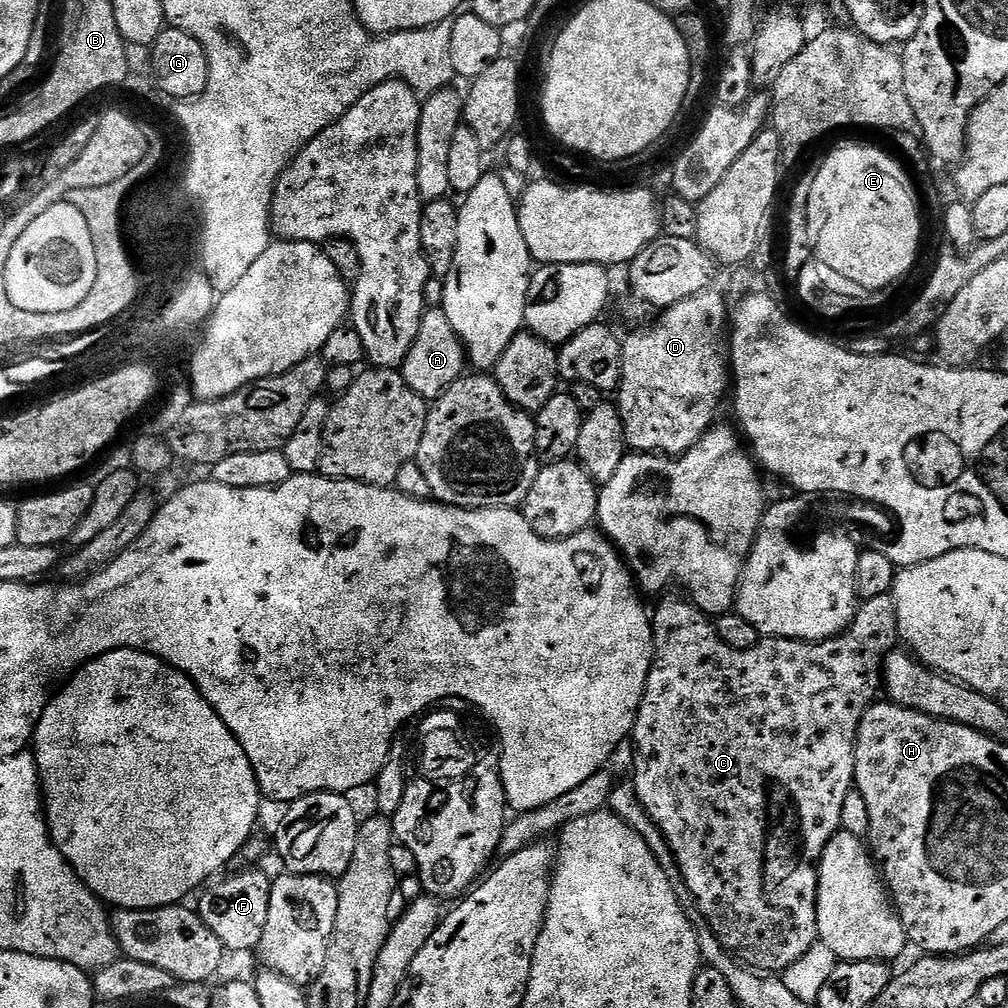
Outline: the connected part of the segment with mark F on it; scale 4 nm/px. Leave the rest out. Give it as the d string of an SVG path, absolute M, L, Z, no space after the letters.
M260 866L244 867L248 868L242 869L241 872L229 871L213 879L199 893L201 896L198 913L201 920L214 932L229 953L259 949L262 930L266 930L266 913L270 910L273 877L256 868Z

